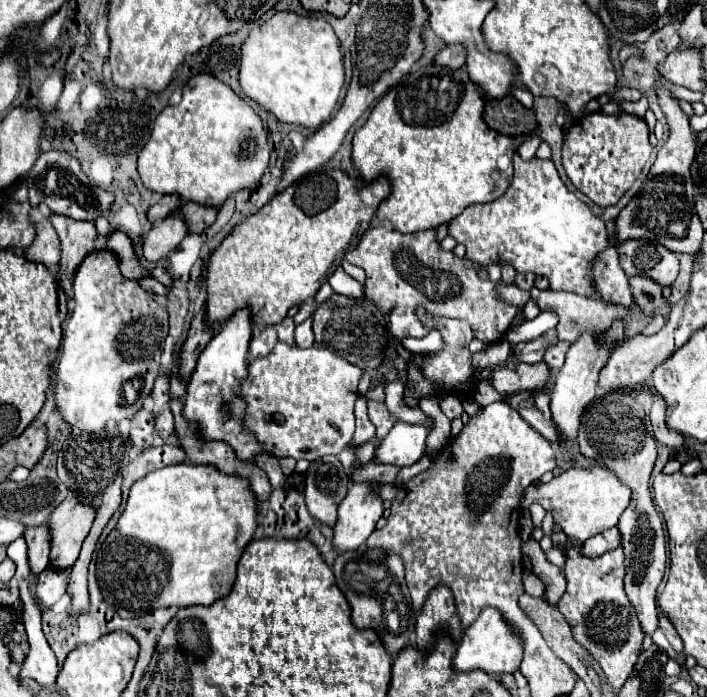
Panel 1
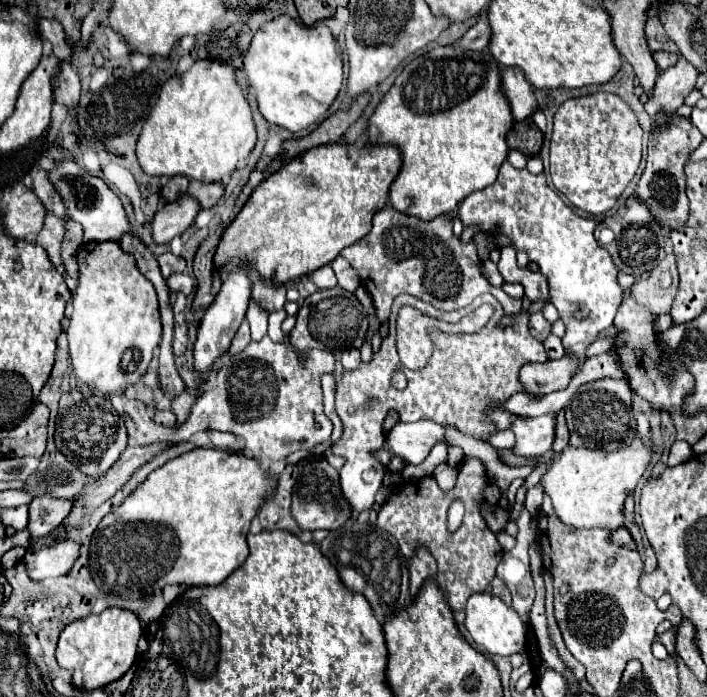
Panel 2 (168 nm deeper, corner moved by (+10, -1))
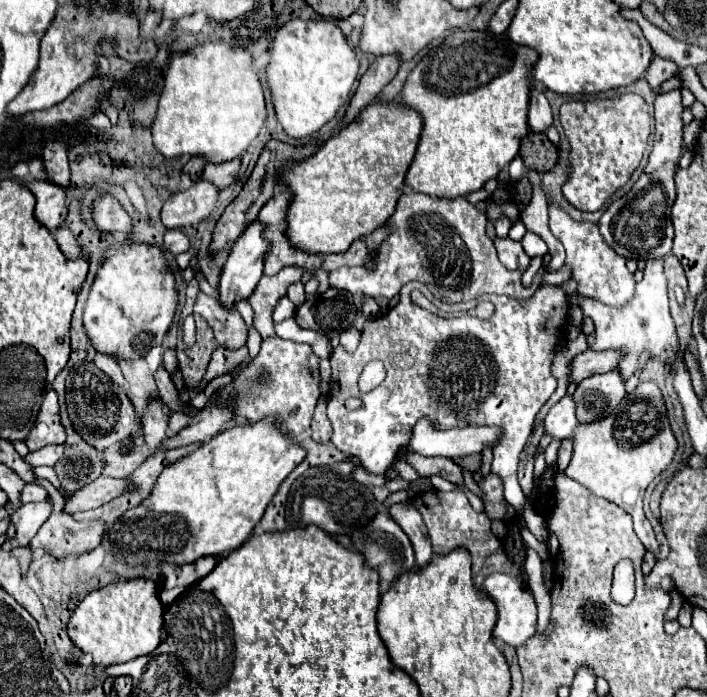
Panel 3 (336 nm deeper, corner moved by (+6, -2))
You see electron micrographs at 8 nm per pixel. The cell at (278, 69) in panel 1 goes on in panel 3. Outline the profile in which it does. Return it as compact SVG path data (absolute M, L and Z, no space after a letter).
M300 18L286 22L278 30L270 50L268 84L278 122L292 138L304 138L318 132L336 116L338 108L350 96L360 68L356 52L348 46L346 36L332 20Z

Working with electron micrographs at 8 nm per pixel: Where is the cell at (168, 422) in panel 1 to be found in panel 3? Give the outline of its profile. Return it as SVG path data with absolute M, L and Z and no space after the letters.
M174 412L168 420L168 436L176 436L182 428L186 428L190 422L190 416L184 412Z

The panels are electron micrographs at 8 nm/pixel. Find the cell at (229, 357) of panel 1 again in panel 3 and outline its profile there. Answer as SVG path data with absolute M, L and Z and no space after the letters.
M256 218L246 226L246 230L234 242L234 246L224 262L222 276L220 276L220 302L222 302L222 306L234 308L234 302L248 298L254 292L254 288L262 276L262 270L264 270L264 258L266 258L268 248L270 248L270 242L262 236L264 228L266 228L266 224Z

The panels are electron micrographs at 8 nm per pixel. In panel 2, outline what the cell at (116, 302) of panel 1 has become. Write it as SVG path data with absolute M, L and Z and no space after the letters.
M116 241L84 243L78 259L78 289L72 295L74 317L66 329L70 369L74 387L100 389L100 393L122 393L136 385L160 343L162 323L158 297L142 275L138 275L132 255L124 255Z

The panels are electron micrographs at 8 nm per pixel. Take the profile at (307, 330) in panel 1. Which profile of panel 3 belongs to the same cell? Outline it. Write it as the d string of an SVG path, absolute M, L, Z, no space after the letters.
M282 296L282 298L278 300L278 304L276 304L276 308L272 310L272 318L274 318L274 320L284 320L284 318L294 316L294 312L296 312L296 306L294 306L286 296Z

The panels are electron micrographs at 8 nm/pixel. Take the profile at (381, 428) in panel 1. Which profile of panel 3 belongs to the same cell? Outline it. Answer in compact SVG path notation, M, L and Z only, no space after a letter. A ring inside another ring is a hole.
M410 282L400 292L400 302L390 308L384 316L372 318L364 322L364 330L360 336L360 342L354 352L344 350L344 346L336 346L330 354L332 364L332 384L328 394L328 420L332 422L332 436L330 440L346 454L358 456L358 462L364 470L372 474L386 472L392 464L396 452L400 448L406 448L412 438L412 428L420 418L430 420L436 428L448 430L448 428L464 428L464 426L500 426L504 428L504 440L496 444L494 448L494 462L492 472L498 474L504 480L504 494L506 500L514 506L516 512L520 512L528 530L539 540L548 538L547 522L537 515L524 498L524 492L518 484L516 468L518 468L518 456L534 428L534 418L542 404L550 398L550 394L556 390L556 378L550 372L552 358L560 348L562 342L562 328L564 322L568 326L568 298L564 300L564 290L560 286L552 284L540 284L540 288L528 298L528 300L516 300L512 296L496 296L496 294L484 294L482 300L488 300L494 304L494 314L486 320L460 314L452 318L442 318L438 314L432 314L420 306L416 306L410 300L412 290L418 288L420 282ZM370 360L382 360L386 366L386 378L384 382L370 390L360 392L358 378L364 370L364 366ZM350 398L358 398L362 402L360 408L348 408L346 402Z

